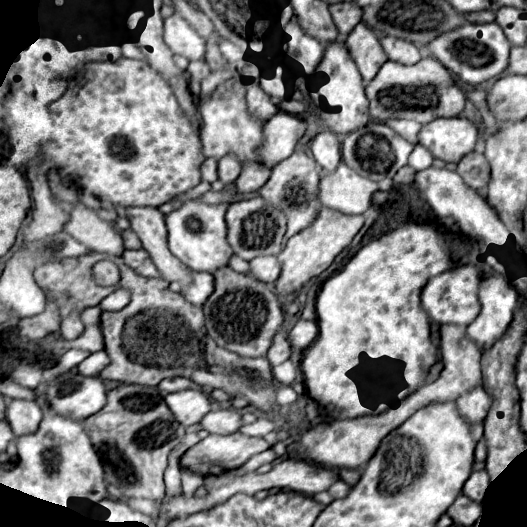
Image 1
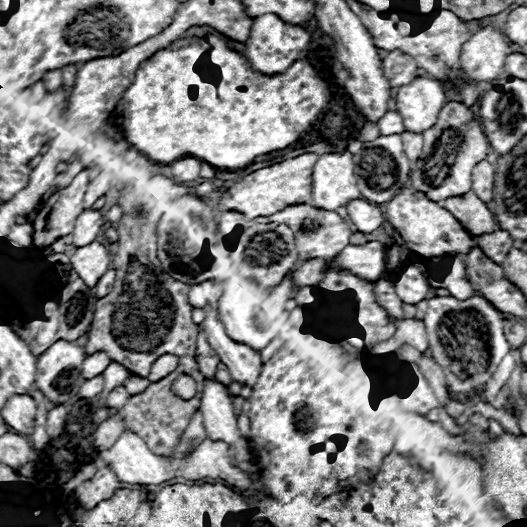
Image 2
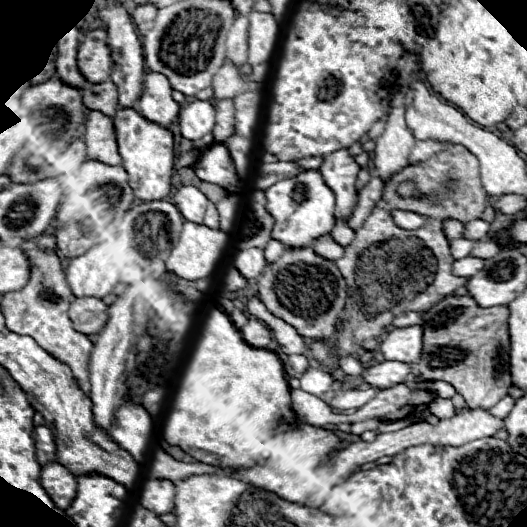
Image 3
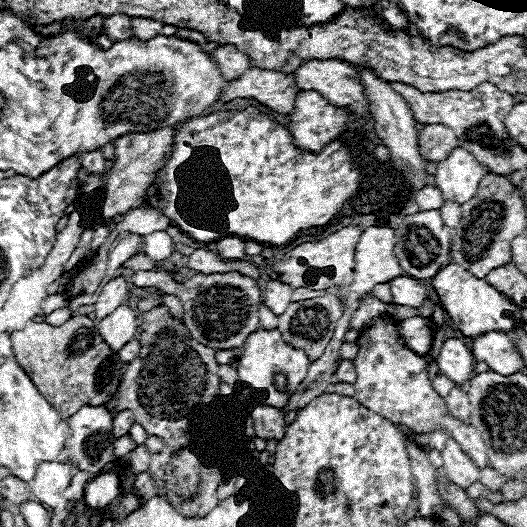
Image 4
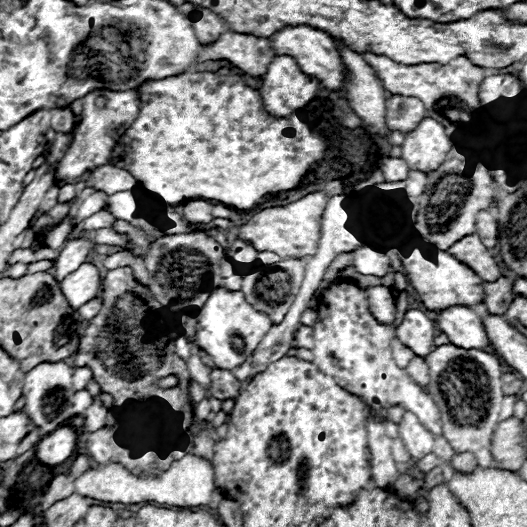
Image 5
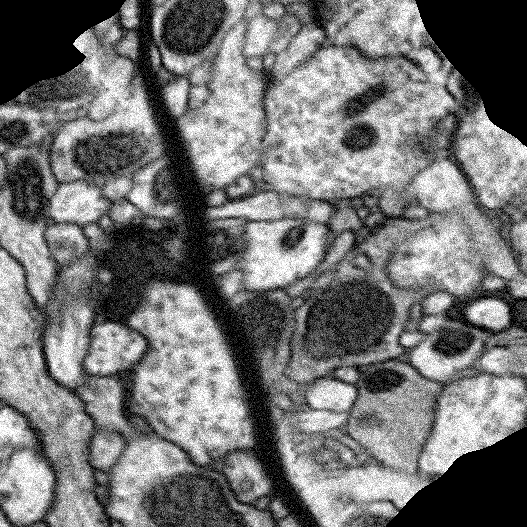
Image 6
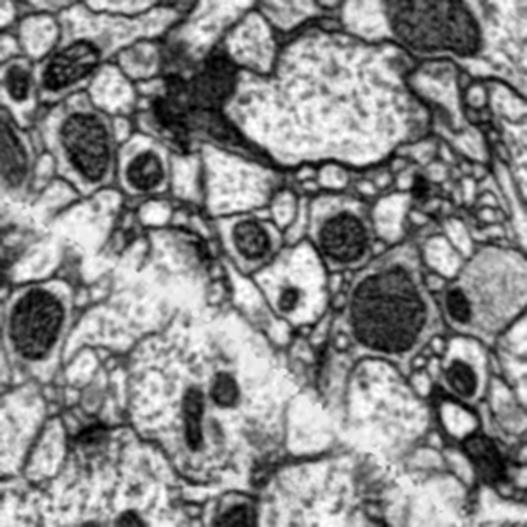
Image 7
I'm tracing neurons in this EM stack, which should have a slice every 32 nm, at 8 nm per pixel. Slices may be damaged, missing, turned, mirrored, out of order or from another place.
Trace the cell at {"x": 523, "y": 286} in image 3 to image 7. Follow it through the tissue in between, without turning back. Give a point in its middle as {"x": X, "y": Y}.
{"x": 464, "y": 371}

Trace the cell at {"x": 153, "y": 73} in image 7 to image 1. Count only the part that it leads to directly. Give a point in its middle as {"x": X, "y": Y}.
{"x": 475, "y": 170}

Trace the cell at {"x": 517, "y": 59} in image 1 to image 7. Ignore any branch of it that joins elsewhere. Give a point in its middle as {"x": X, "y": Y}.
{"x": 6, "y": 46}

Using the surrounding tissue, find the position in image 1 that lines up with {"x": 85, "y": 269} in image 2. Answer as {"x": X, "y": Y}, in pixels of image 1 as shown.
{"x": 180, "y": 407}

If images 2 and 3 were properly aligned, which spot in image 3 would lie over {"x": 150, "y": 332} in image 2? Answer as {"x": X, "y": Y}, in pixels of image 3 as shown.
{"x": 402, "y": 255}

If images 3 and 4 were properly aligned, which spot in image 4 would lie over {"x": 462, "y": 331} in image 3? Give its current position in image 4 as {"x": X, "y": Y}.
{"x": 82, "y": 373}

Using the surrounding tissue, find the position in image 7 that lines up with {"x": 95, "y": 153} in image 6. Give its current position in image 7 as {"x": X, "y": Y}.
{"x": 80, "y": 136}

